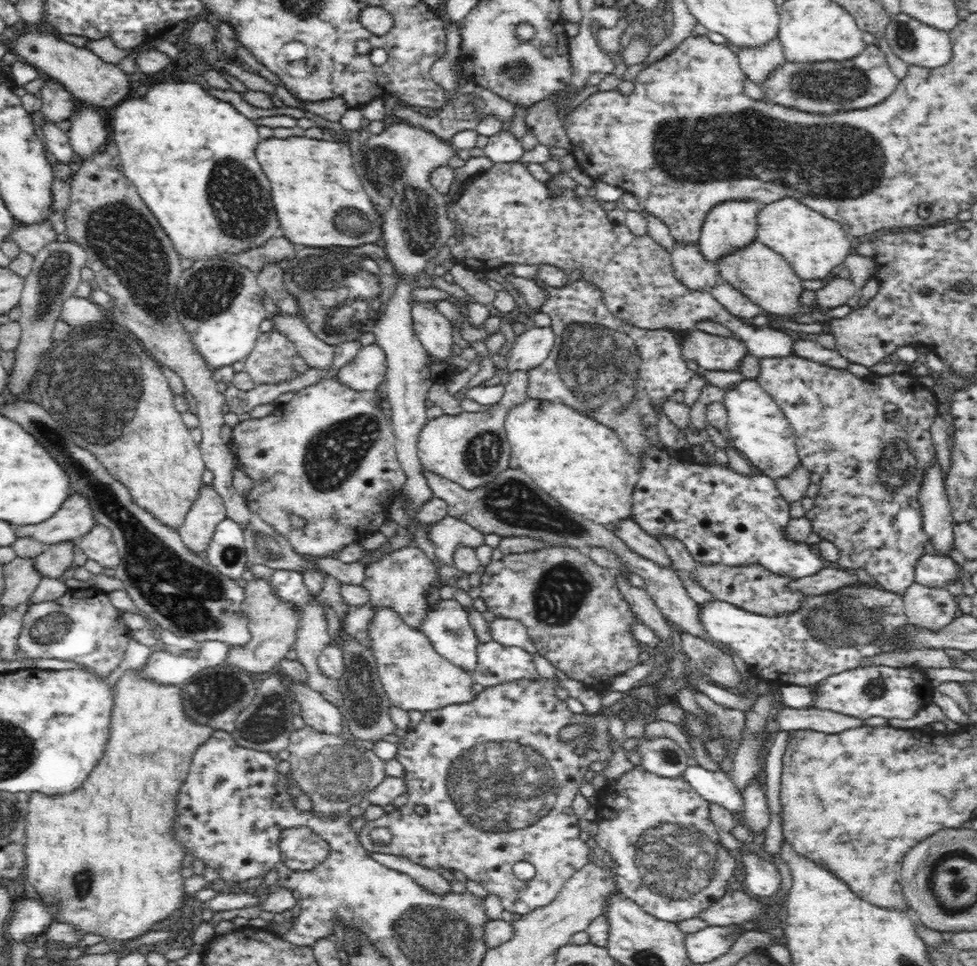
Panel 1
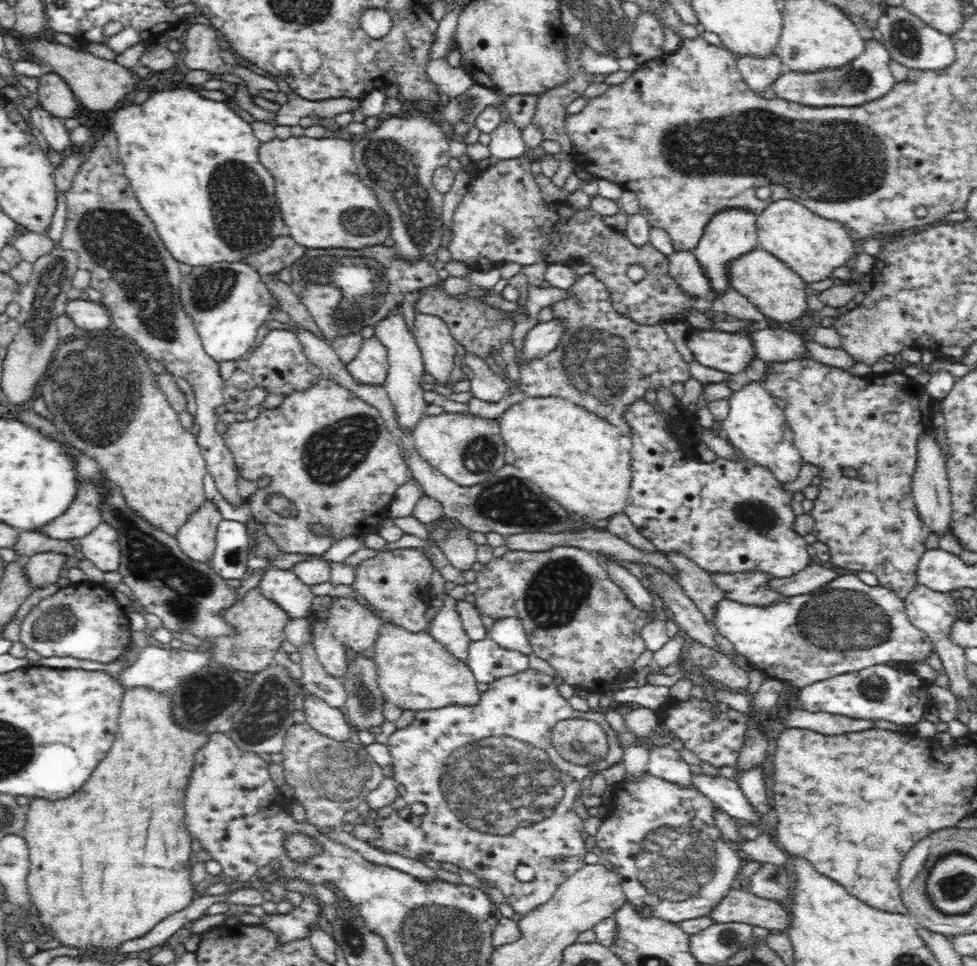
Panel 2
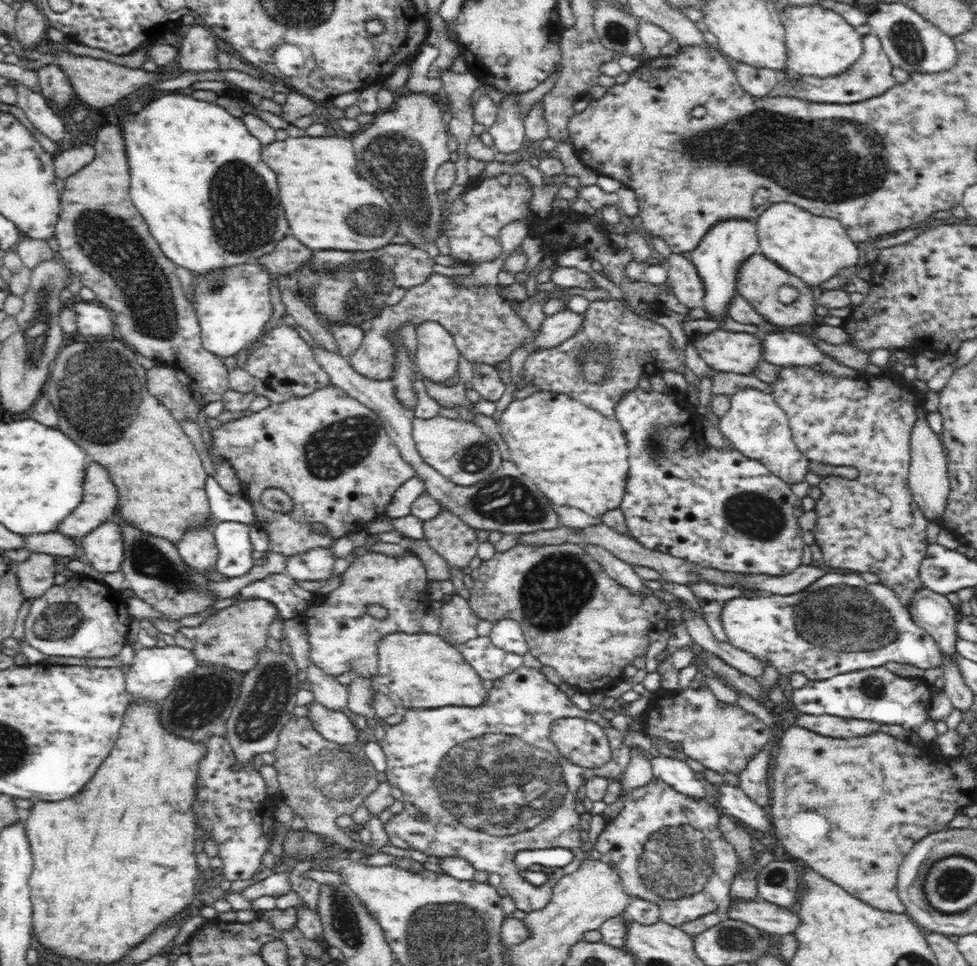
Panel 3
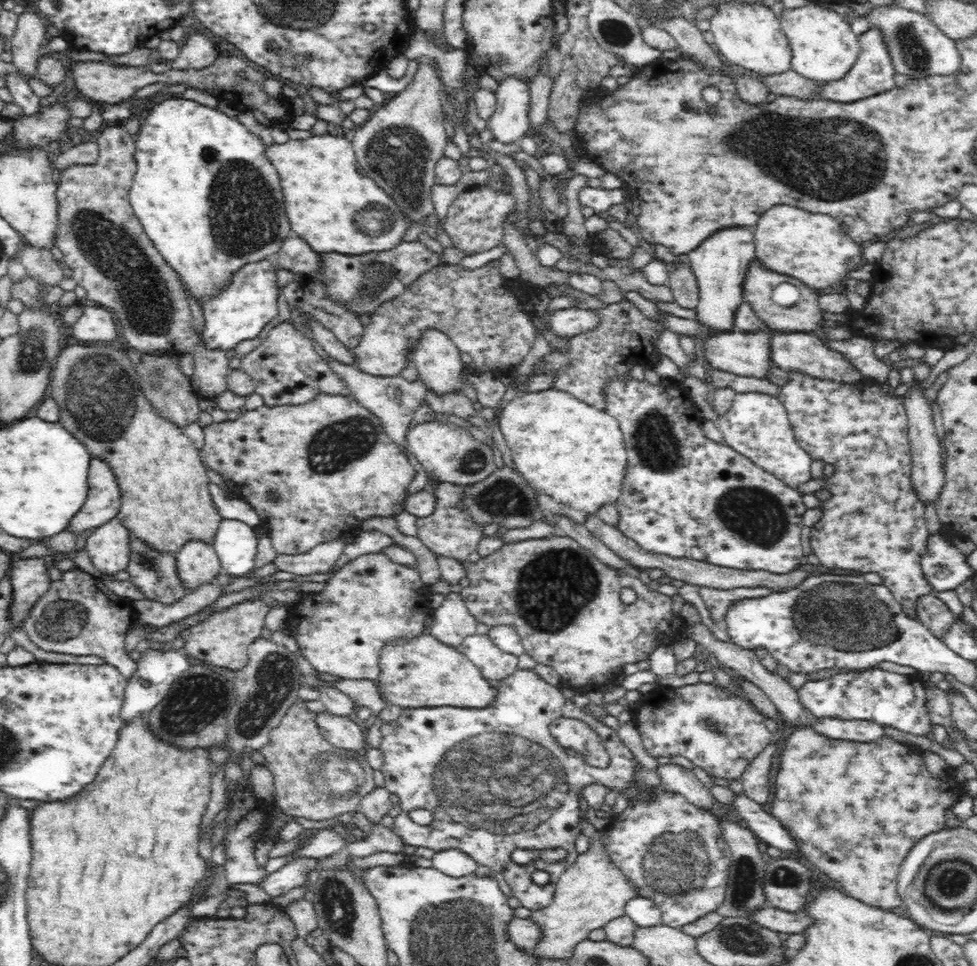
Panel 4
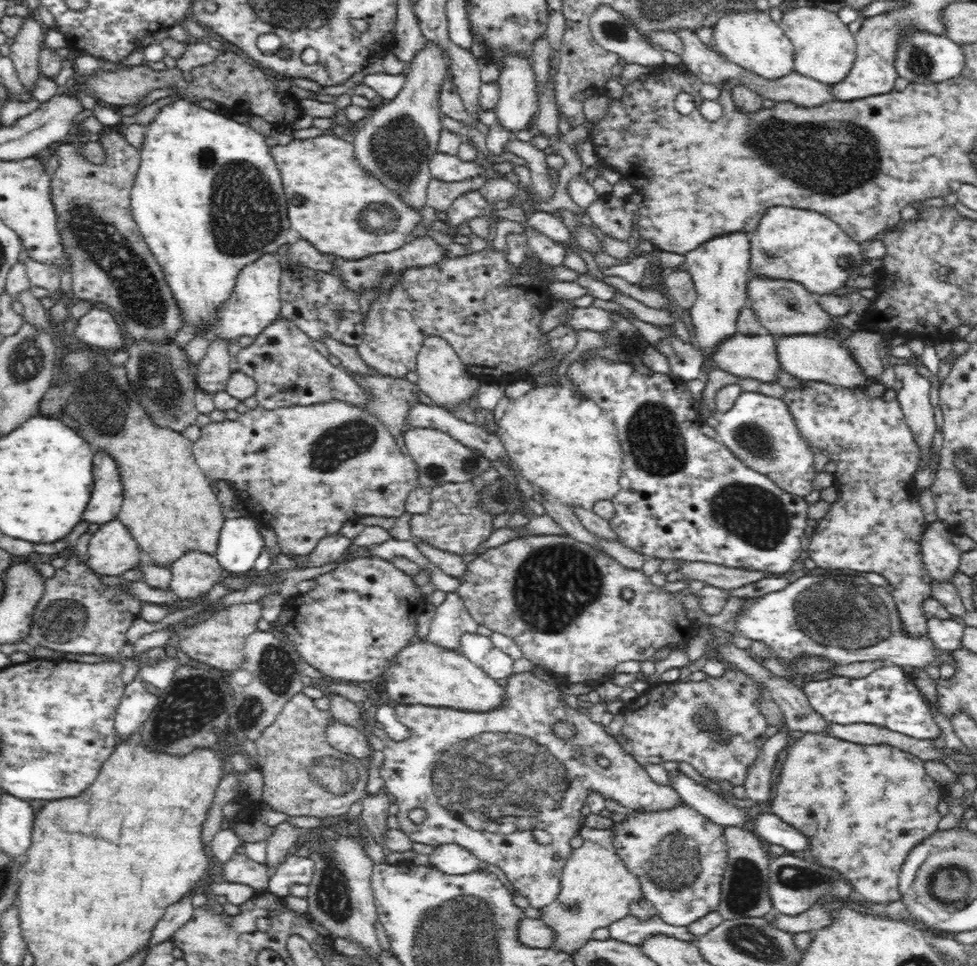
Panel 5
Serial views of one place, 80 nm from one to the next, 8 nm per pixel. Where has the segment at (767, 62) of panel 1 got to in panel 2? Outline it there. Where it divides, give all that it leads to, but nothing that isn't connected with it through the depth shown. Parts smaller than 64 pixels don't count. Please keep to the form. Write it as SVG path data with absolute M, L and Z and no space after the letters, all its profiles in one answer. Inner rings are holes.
M780 56L770 58L737 57L737 68L750 90L756 94L774 86L774 82L786 72Z

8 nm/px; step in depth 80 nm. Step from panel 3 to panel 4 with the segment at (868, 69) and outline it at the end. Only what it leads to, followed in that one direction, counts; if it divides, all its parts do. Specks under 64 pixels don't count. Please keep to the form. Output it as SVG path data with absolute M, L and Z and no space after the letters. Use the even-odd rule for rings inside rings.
M871 24L870 28L859 34L857 38L861 46L857 61L842 80L819 83L819 100L840 103L857 102L896 88L894 78L897 73L893 68L892 58L890 57L890 53L888 53L888 46L886 45L886 41L884 41L881 30L874 24Z

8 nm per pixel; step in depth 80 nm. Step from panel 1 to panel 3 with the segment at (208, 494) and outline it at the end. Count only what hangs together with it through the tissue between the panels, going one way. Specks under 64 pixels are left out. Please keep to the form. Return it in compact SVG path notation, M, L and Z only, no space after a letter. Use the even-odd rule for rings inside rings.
M211 526L204 530L188 530L184 538L177 544L182 561L192 572L205 575L215 570L215 563L218 560L218 550L215 546Z

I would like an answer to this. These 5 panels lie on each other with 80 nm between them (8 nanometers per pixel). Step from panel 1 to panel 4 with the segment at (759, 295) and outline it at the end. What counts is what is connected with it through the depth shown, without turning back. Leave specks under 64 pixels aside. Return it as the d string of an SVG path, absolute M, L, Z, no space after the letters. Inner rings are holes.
M752 260L745 274L743 297L754 309L758 318L764 322L765 329L771 333L790 333L792 331L811 333L817 328L823 328L822 326L825 320L823 317L824 312L817 301L819 293L800 282L800 280L790 277L790 275L778 274L776 271L766 269L766 266L762 266L761 262L756 260ZM782 282L794 284L794 286L800 290L800 302L796 302L796 304L790 306L790 308L776 306L776 302L772 302L772 294L774 294L772 290L774 290L778 284L782 284Z

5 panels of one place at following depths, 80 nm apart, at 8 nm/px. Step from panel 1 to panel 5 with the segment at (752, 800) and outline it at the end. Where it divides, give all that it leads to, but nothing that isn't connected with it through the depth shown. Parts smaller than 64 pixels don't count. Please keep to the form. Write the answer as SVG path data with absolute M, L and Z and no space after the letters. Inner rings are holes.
M783 724L778 732L766 739L762 750L759 750L758 758L751 763L750 770L744 776L743 785L747 792L747 798L758 803L768 801L772 794L772 770L776 766L778 754L789 745L789 728Z

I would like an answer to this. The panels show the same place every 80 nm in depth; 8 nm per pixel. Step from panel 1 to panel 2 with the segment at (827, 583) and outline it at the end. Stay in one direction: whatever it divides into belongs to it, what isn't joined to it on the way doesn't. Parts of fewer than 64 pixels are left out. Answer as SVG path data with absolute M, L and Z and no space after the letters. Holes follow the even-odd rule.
M815 561L806 570L790 576L770 578L771 590L778 591L784 597L794 597L804 594L814 593L818 588L822 588L828 582L835 580L838 572L822 568L820 563Z

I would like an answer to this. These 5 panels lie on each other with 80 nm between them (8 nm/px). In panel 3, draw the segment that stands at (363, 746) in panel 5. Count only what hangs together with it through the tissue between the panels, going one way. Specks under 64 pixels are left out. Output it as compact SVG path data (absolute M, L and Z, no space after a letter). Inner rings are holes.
M313 701L308 716L315 729L330 742L339 745L352 745L359 741L359 731L353 725L353 716L348 712L328 710L324 705Z

